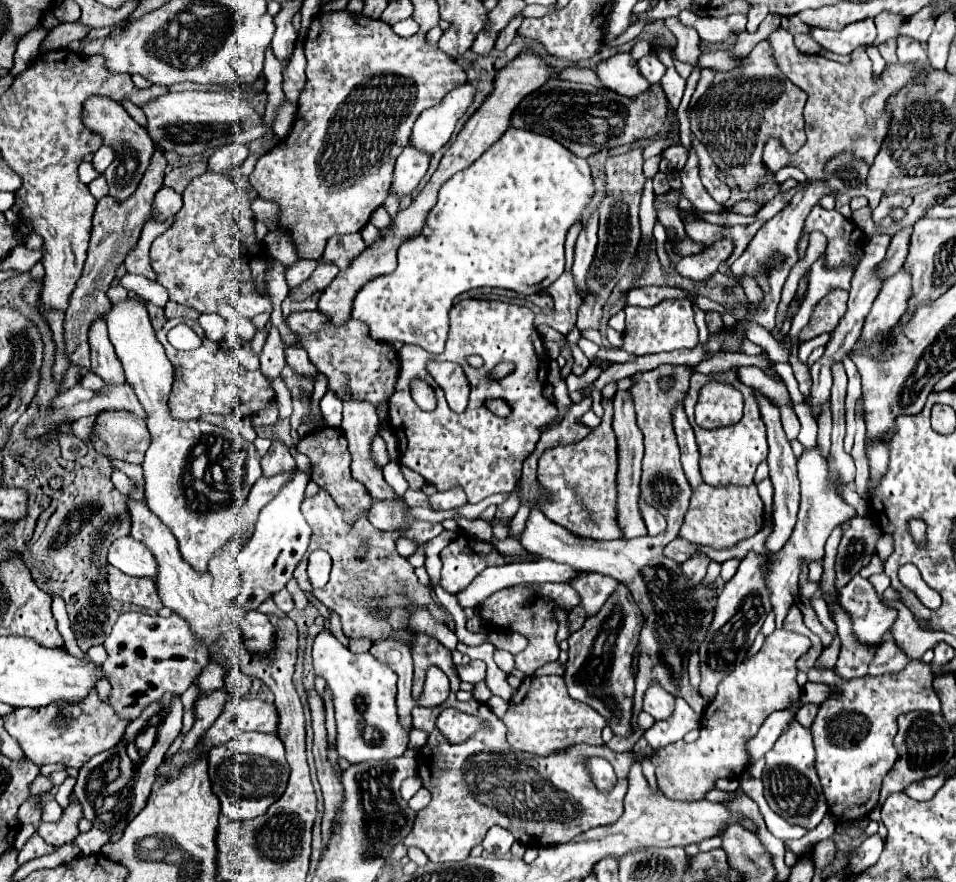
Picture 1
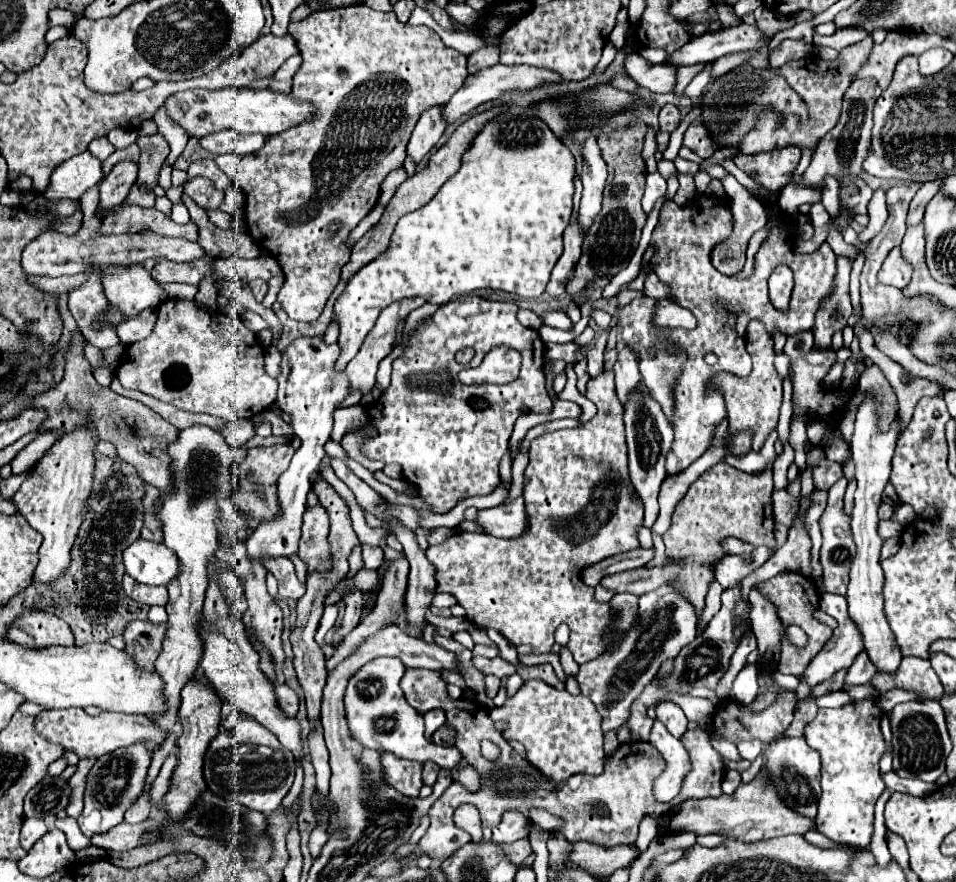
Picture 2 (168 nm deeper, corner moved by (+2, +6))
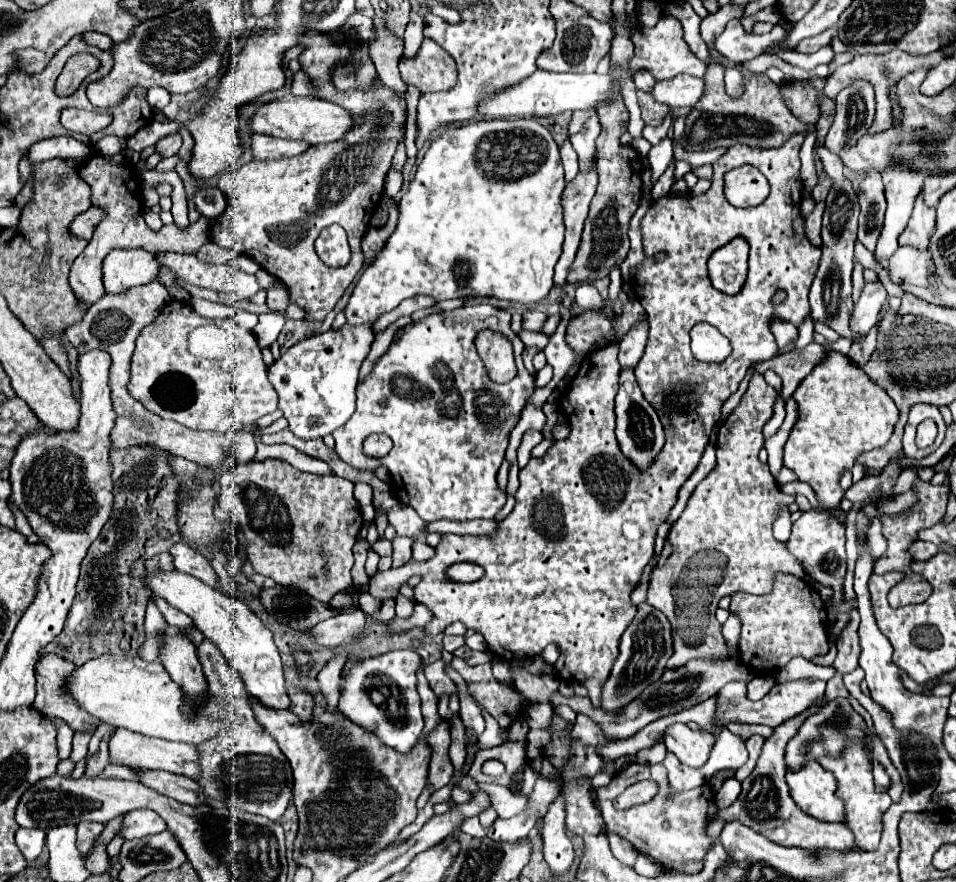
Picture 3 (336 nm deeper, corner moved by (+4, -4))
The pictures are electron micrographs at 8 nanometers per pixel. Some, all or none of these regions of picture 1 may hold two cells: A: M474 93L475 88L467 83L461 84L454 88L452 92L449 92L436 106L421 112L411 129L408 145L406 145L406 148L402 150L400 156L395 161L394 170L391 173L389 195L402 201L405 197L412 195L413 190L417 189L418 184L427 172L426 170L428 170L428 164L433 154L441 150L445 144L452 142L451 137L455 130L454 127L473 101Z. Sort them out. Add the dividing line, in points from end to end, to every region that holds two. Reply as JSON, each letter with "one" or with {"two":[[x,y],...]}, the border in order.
{"A":{"two":[[408,145],[425,152],[430,157]]}}

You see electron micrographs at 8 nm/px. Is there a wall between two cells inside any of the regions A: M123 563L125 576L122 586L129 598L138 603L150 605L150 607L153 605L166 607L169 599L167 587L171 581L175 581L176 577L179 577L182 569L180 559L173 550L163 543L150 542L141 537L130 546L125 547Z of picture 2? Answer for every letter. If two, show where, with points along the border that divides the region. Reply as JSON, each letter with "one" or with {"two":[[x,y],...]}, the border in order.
{"A":{"two":[[125,574],[128,573],[137,581],[145,584],[163,585],[166,587]]}}

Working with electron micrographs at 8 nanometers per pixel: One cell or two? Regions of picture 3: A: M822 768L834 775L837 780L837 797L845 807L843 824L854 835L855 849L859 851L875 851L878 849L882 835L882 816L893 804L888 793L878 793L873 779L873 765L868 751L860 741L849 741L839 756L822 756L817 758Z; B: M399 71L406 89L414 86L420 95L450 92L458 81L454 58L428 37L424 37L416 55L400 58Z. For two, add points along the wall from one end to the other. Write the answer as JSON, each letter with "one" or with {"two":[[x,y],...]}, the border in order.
{"A":"one","B":"one"}

